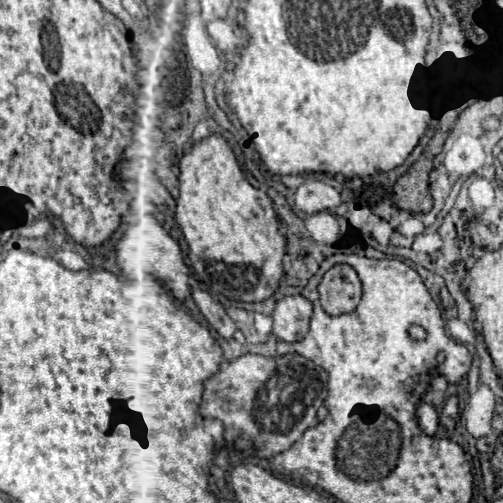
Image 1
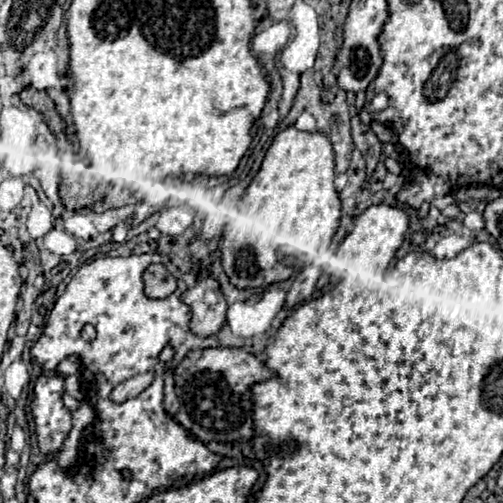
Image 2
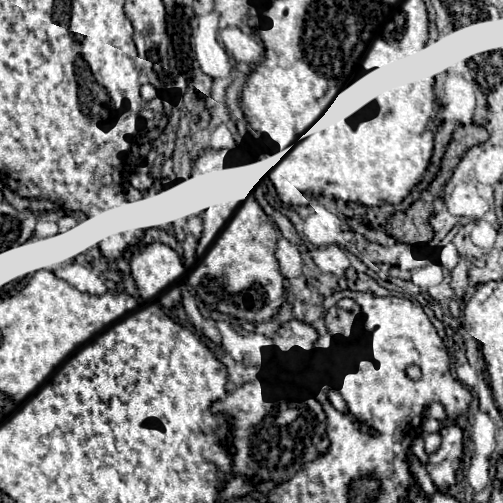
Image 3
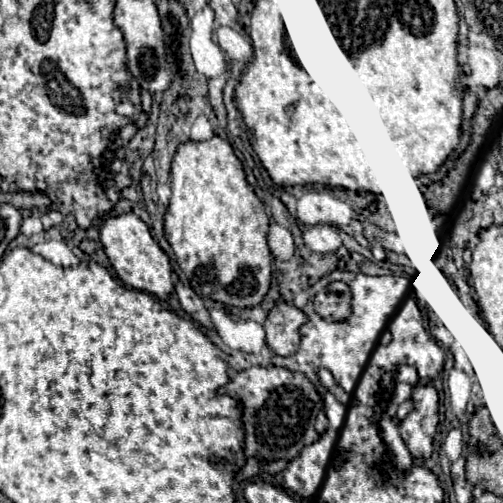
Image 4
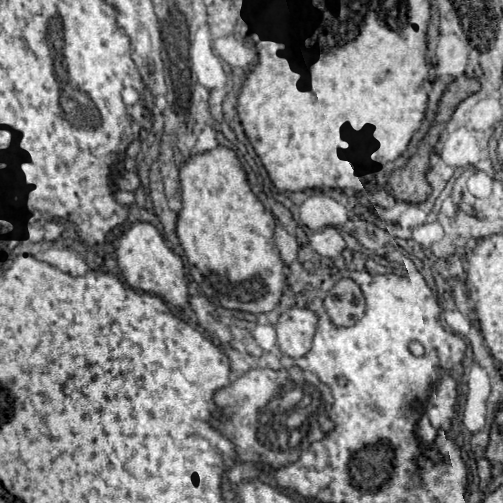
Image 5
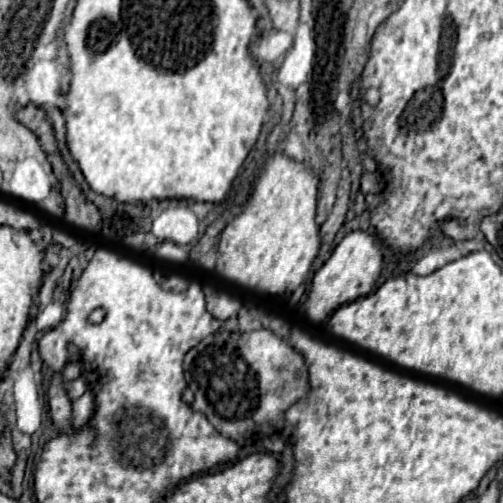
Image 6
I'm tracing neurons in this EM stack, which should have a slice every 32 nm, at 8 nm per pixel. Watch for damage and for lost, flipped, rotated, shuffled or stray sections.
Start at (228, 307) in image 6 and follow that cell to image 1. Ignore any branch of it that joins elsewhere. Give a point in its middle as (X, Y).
(291, 317)

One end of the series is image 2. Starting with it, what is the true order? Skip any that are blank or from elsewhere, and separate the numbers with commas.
2, 4, 3, 5, 6, 1

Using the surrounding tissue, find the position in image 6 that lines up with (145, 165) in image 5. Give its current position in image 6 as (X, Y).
(355, 169)

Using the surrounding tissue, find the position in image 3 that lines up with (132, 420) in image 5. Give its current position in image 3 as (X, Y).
(124, 425)

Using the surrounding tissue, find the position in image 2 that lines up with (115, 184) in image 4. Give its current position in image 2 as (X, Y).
(389, 179)

